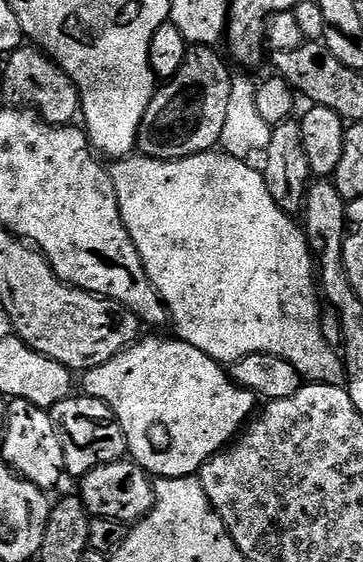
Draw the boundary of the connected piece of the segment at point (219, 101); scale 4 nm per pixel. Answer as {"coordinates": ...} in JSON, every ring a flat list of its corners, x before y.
{"coordinates":[[190,46,183,61,183,69,174,79,158,86,153,93,147,113,139,125,136,150,146,159,190,159,204,151,212,151,220,144,220,133,226,120,227,103,231,98,233,75,225,64,226,56,212,46]]}

